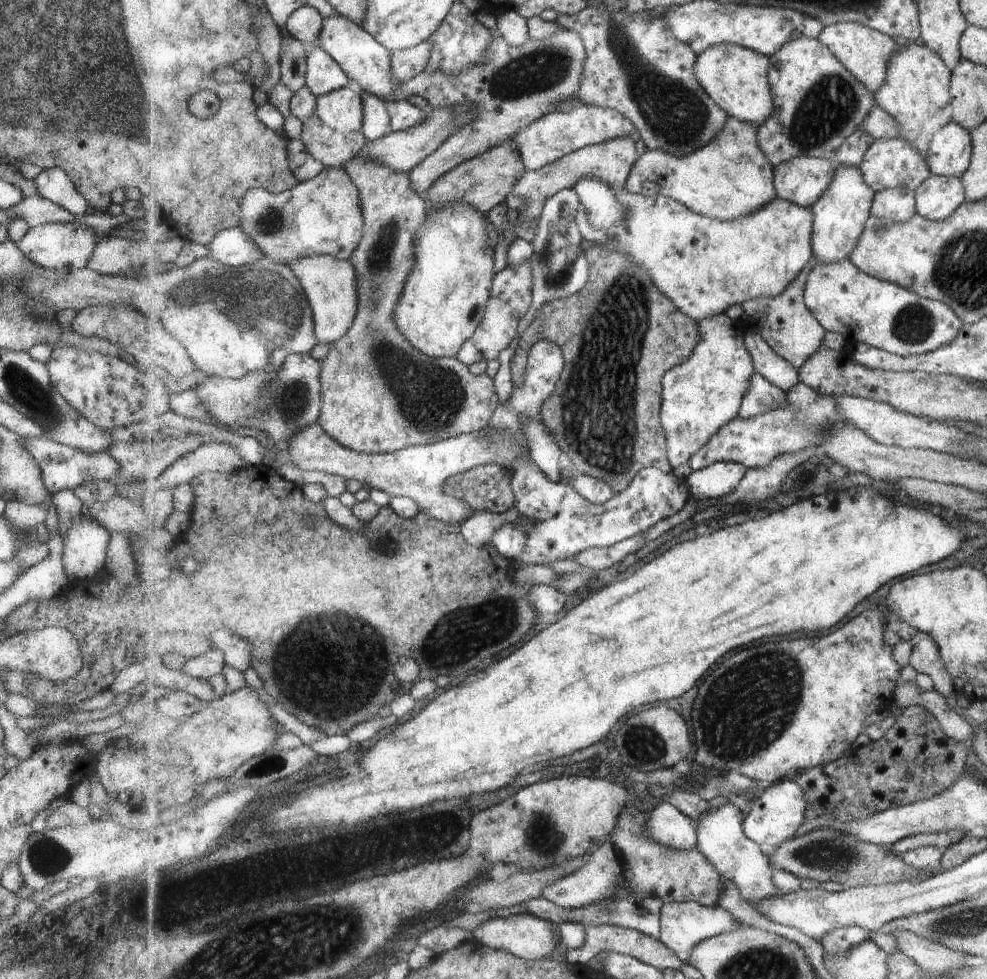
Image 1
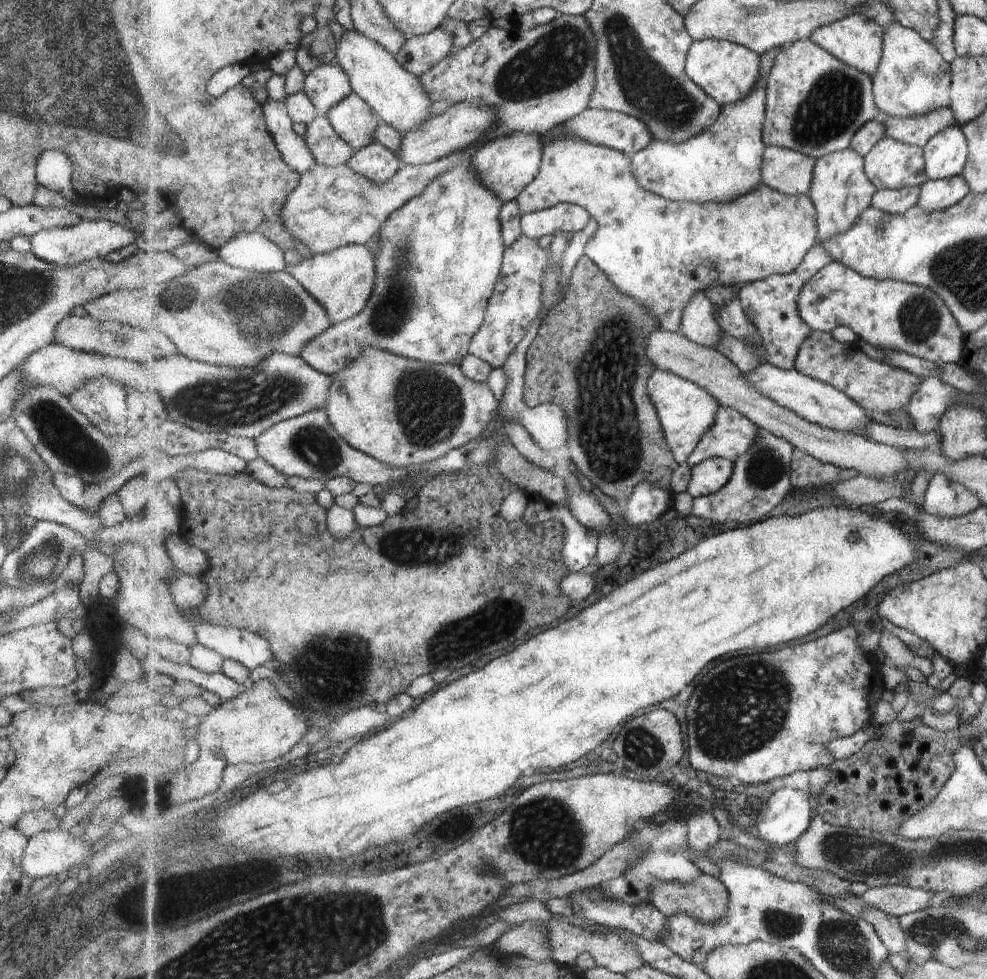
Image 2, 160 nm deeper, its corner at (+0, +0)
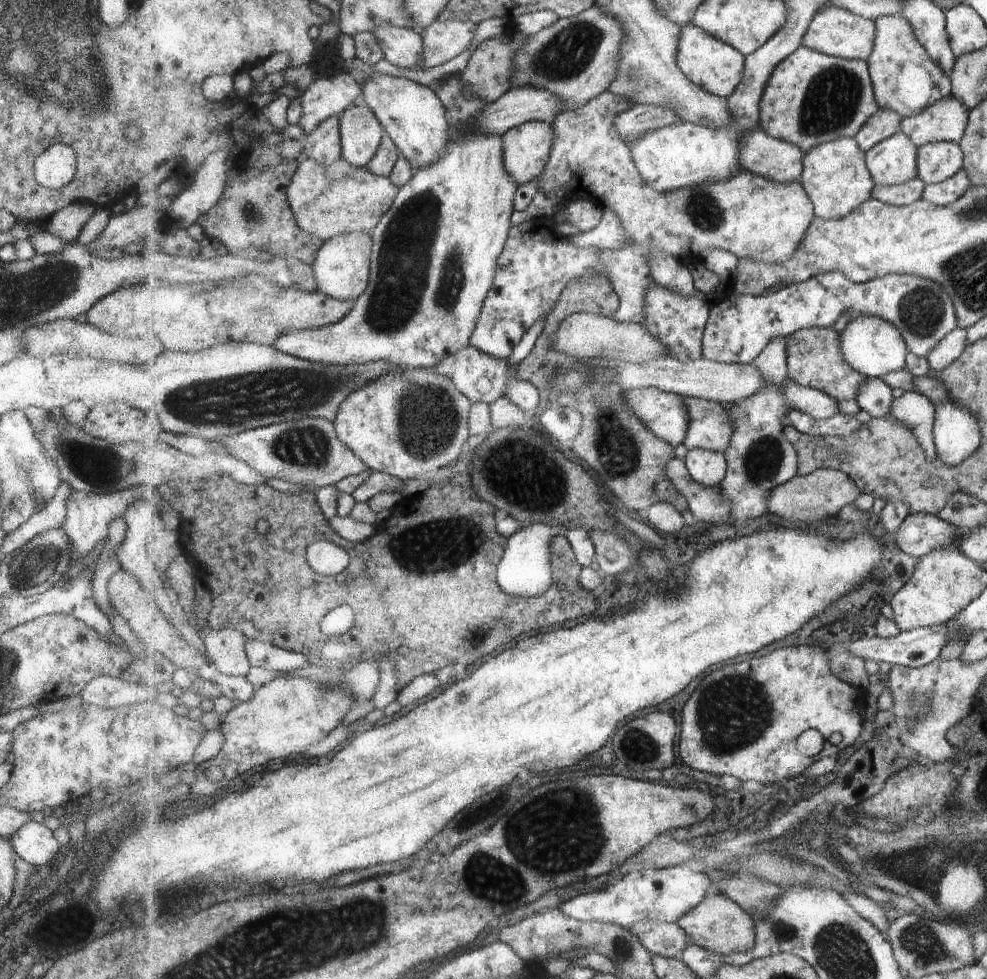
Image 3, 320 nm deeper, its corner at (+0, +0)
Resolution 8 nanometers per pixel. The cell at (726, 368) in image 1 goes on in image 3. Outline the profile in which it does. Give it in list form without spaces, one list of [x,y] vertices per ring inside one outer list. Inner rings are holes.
[[[649,387],[625,391],[624,399],[655,436],[674,447],[684,444],[692,422],[688,398]]]

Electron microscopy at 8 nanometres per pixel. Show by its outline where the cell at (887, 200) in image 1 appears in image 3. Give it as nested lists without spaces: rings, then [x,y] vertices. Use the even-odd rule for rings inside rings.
[[[921,178],[911,180],[907,184],[885,186],[877,184],[873,189],[873,199],[880,200],[889,206],[902,207],[921,200],[927,183]]]

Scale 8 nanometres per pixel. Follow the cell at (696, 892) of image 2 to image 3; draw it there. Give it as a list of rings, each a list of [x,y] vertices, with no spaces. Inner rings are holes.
[[[713,890],[697,908],[690,910],[687,916],[677,924],[699,946],[720,955],[746,953],[756,945],[756,926],[754,918],[737,901],[731,900],[724,893]]]

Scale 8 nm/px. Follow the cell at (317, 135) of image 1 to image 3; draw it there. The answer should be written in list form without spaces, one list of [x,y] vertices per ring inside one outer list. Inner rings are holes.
[[[339,117],[325,120],[308,134],[302,152],[307,159],[316,160],[325,166],[343,159]]]

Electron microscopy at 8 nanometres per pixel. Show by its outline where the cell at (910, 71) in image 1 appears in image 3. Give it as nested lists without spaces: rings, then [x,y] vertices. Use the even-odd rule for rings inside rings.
[[[899,15],[882,16],[875,22],[876,47],[867,64],[880,108],[898,112],[903,119],[921,114],[937,100],[949,97],[948,73],[929,56],[928,49],[916,37],[912,24]]]

